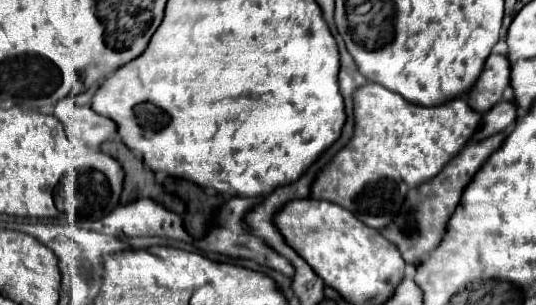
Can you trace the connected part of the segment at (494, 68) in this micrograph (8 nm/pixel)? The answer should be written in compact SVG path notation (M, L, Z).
M489 55L485 69L473 89L469 91L469 105L475 111L489 111L501 101L503 89L511 83L511 65L505 55Z

